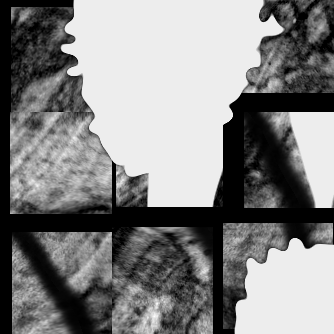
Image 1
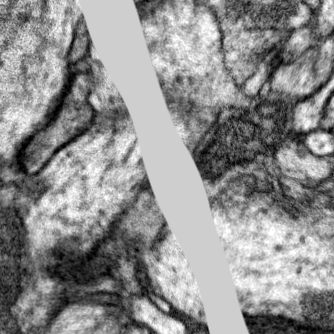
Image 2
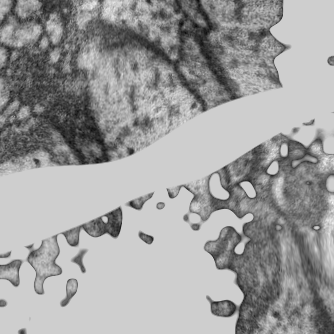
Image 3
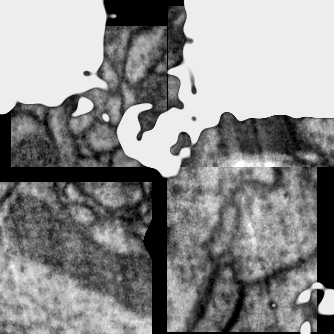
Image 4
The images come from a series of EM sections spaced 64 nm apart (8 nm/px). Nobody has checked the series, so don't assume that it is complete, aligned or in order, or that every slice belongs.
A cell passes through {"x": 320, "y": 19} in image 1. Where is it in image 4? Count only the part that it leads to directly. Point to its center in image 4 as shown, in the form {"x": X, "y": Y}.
{"x": 149, "y": 44}

